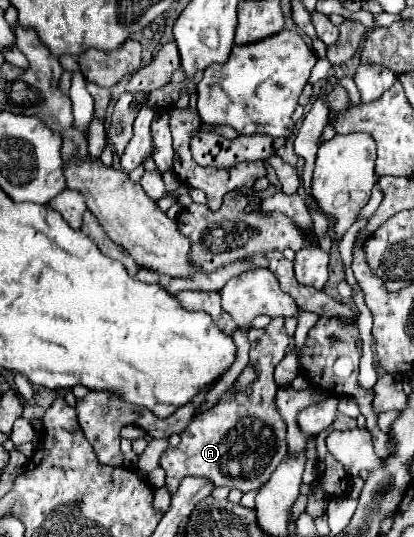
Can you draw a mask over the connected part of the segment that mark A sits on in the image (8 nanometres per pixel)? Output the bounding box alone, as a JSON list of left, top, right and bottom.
[161,318,289,494]

